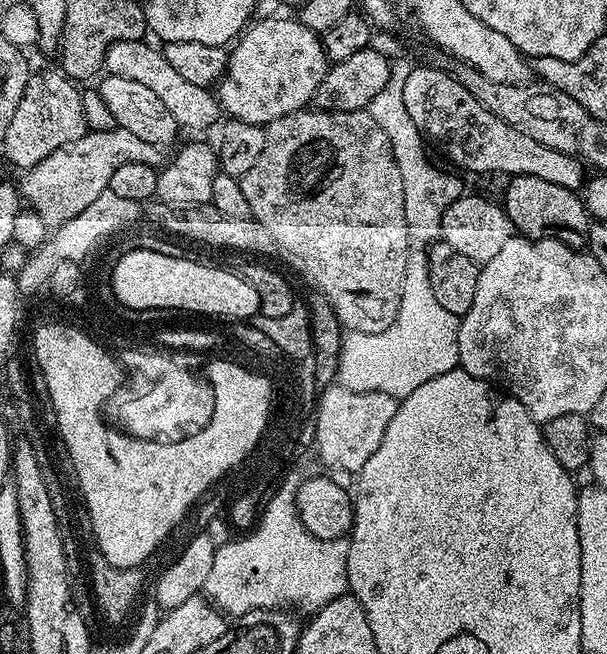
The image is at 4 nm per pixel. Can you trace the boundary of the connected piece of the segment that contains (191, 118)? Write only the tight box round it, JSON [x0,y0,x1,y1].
[103,38,222,129]

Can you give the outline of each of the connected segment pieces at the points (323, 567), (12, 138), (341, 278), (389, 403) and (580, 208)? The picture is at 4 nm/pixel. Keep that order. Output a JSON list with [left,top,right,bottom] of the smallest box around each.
[[206,476,348,614],[3,70,89,170],[239,110,406,334],[315,383,397,474],[502,176,590,248]]

